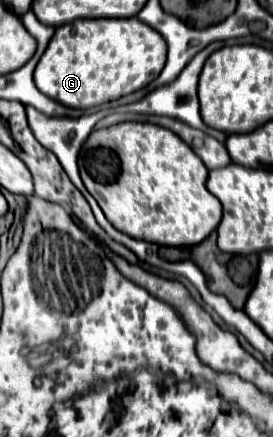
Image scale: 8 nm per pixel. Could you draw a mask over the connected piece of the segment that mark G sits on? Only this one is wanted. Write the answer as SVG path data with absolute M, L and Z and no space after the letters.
M90 18L90 20L74 20L70 24L64 24L56 28L56 34L52 36L46 54L40 58L36 70L34 70L34 82L36 88L50 98L56 98L56 102L70 106L70 108L92 108L100 106L112 100L118 100L126 94L132 94L146 84L150 84L166 62L166 42L164 38L152 30L148 24L140 22L138 18Z

